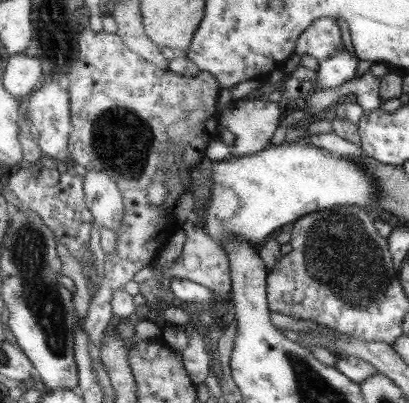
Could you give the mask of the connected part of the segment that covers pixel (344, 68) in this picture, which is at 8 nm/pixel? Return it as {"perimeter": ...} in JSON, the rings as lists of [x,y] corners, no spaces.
{"perimeter":[[[342,47],[335,55],[319,65],[317,72],[317,88],[331,89],[342,87],[358,75],[358,59],[350,55],[346,47]]]}

